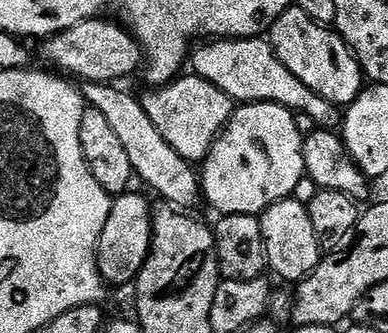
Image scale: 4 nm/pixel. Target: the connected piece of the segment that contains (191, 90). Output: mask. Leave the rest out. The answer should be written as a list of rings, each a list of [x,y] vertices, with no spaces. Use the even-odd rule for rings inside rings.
[[[193,74],[179,75],[157,90],[146,91],[150,92],[141,93],[140,99],[148,118],[152,118],[156,130],[164,134],[164,142],[168,142],[168,146],[172,146],[176,154],[191,162],[206,159],[214,139],[226,127],[236,107],[235,101],[228,94],[224,94],[224,90]]]

